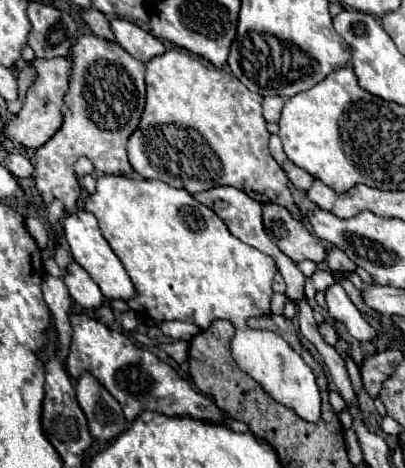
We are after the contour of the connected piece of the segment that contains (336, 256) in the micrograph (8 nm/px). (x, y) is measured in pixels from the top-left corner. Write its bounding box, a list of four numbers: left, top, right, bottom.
[326,247,356,271]

